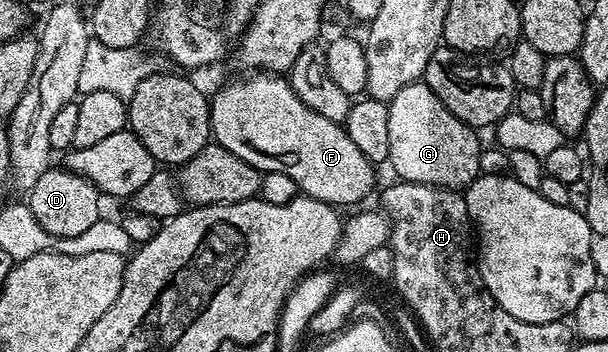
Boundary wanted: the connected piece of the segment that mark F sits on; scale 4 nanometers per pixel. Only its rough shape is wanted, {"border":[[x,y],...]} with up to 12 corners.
{"border":[[255,71],[210,98],[214,144],[336,207],[376,166],[309,111]]}

